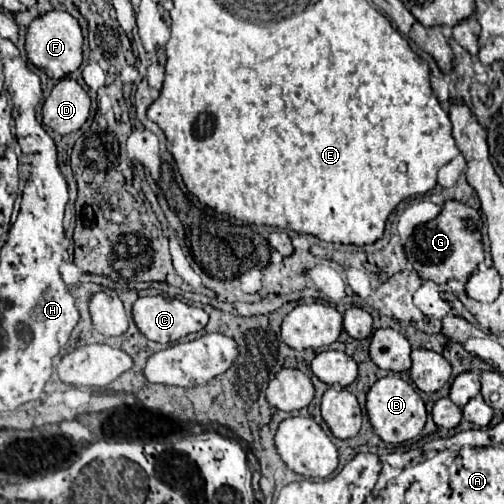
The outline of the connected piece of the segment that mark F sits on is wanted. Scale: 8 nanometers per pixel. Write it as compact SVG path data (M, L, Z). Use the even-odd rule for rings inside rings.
M51 10L45 16L39 16L31 22L27 30L27 58L31 64L35 64L39 70L45 70L45 74L53 80L59 80L71 72L75 72L81 66L83 59L83 34L79 28L79 22L63 12L63 10Z

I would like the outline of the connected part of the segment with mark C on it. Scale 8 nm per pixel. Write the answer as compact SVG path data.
M145 296L139 298L133 304L133 320L137 324L137 328L143 332L143 336L147 336L153 342L161 342L161 344L171 344L179 338L185 338L187 334L193 332L201 332L209 320L207 312L203 308L197 306L189 306L177 298L163 298L163 296Z

